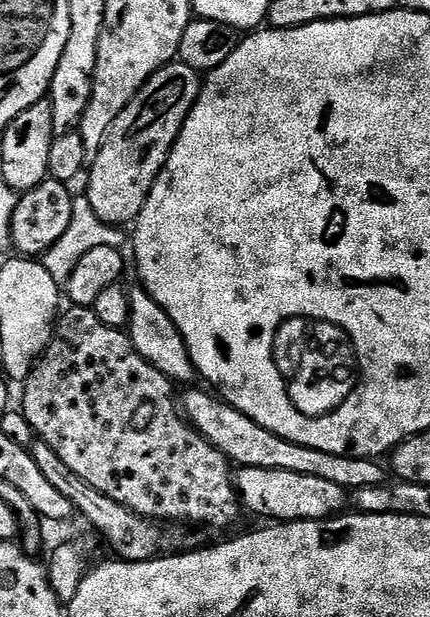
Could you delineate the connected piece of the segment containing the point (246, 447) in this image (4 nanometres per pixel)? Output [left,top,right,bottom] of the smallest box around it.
[181,390,388,492]

